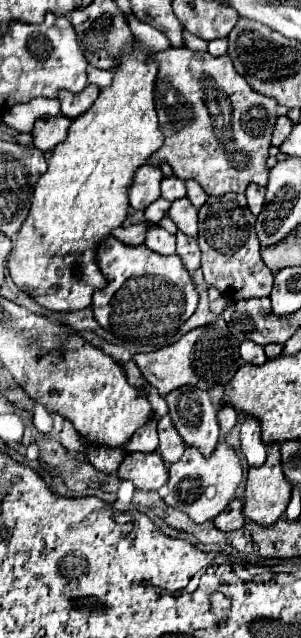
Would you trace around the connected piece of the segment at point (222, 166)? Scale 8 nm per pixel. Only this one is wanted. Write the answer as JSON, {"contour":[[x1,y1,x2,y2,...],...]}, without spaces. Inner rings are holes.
{"contour":[[168,48,150,58,158,66,154,104,158,112,164,144,148,158,148,166,160,168,164,162,172,166,180,180,196,180,208,196,222,196,228,192,244,192,248,184,268,184,270,168,266,166,272,130,278,120,278,102,254,92,250,84,234,70,228,56,214,58,208,52,192,52,188,48]]}

